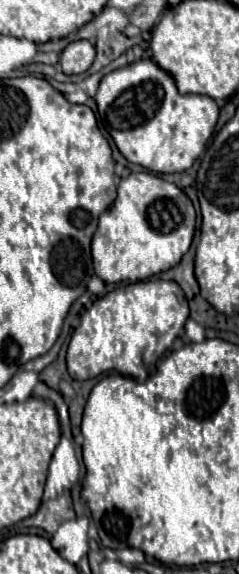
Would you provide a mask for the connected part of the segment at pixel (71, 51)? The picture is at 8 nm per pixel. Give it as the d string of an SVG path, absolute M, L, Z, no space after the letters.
M74 41L60 53L60 67L66 75L84 73L94 61L96 49L90 41Z

